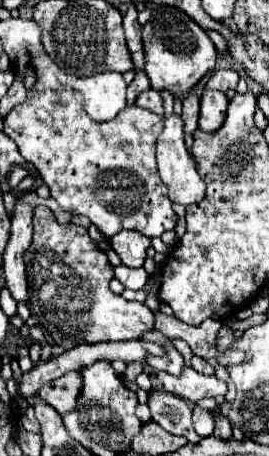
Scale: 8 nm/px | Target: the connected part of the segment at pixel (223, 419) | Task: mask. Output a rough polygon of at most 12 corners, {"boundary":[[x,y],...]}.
{"boundary":[[219,408],[213,410],[215,432],[223,438],[231,438],[231,422]]}

